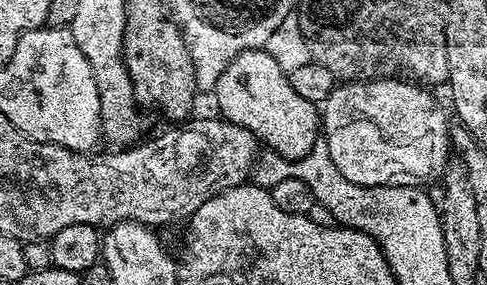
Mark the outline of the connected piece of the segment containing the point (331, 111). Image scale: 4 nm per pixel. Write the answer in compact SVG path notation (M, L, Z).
M400 78L352 81L334 86L331 95L328 96L326 101L322 102L319 119L321 122L321 135L327 143L328 154L331 155L331 161L334 163L336 170L339 171L348 182L355 183L359 186L411 186L416 188L426 184L425 181L431 180L436 182L440 180L451 159L451 125L448 125L446 113L430 93L432 92L428 88L416 82L409 82Z

